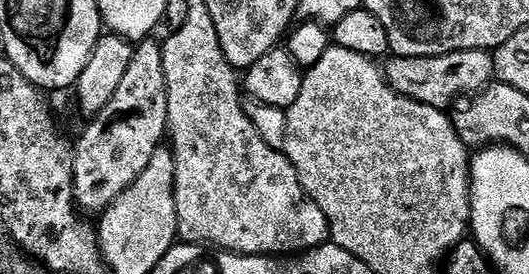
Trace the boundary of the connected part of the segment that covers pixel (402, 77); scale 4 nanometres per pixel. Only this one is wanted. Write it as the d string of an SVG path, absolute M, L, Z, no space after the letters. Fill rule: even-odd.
M467 49L435 57L393 55L384 60L383 70L391 89L395 89L403 97L442 109L452 108L458 101L476 95L495 79L492 54L479 49Z

